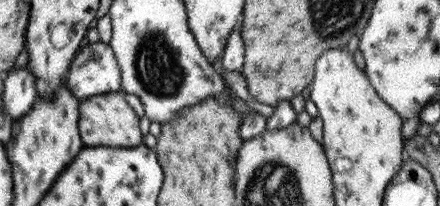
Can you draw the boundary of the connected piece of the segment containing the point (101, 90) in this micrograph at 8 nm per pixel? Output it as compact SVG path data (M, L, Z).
M85 42L70 66L66 87L78 100L121 92L119 64L113 49L107 43Z

